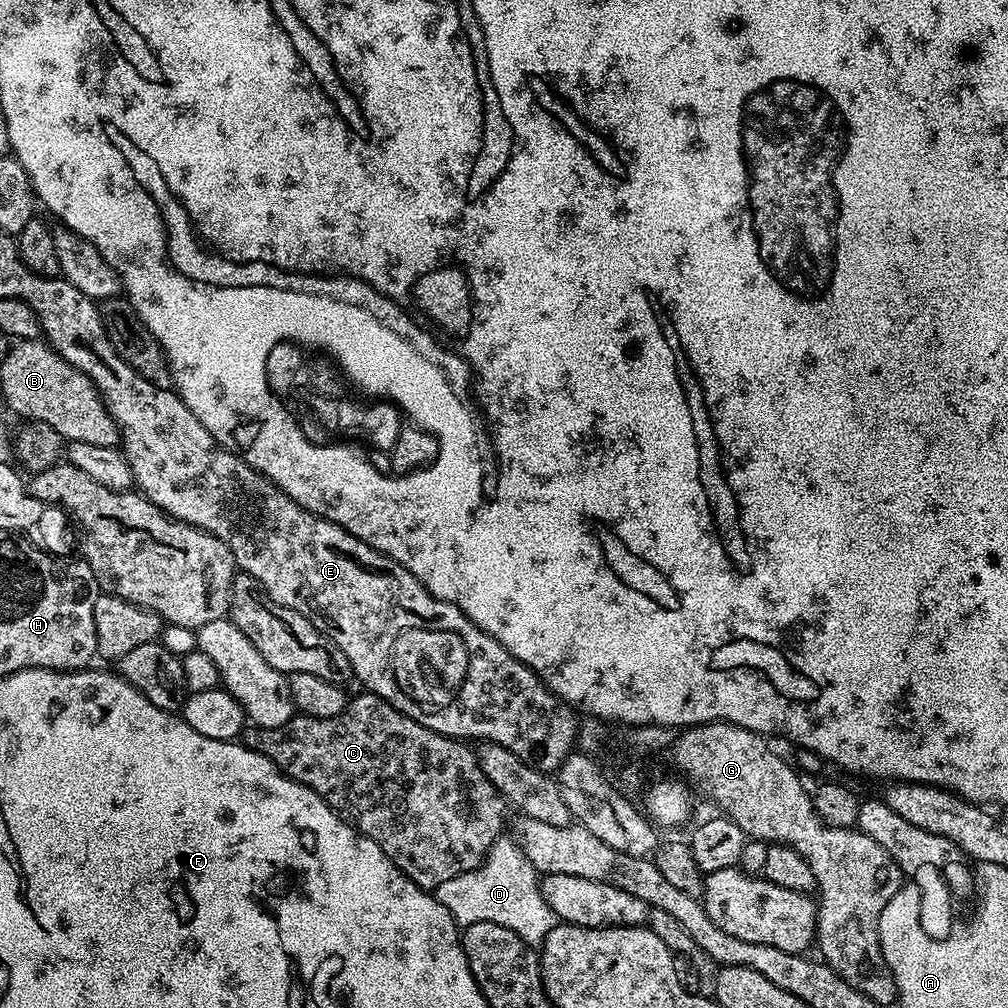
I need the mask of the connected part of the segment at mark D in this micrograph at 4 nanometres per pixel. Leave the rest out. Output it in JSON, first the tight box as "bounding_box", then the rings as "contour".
{"bounding_box":[468,835,558,946],"contour":[[[500,835],[494,846],[490,846],[485,860],[468,872],[468,920],[498,922],[498,926],[514,930],[522,942],[533,946],[543,944],[546,934],[550,934],[558,921],[550,906],[546,906],[546,898],[542,898],[541,879],[541,873],[536,871],[519,843],[511,835]]]}

